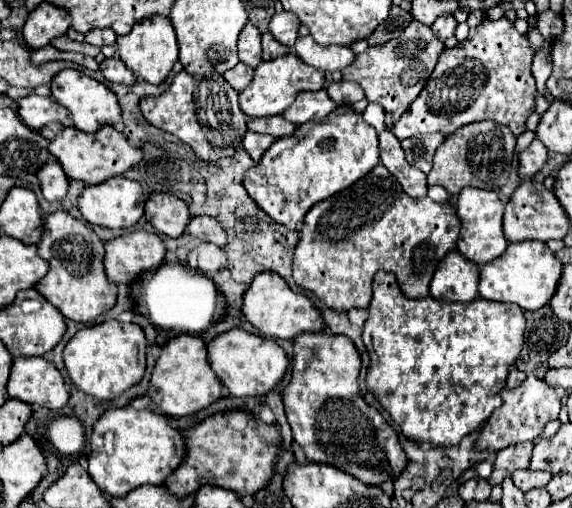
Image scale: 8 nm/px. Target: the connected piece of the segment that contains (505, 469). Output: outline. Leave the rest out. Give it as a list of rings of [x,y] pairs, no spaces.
[[[525,441],[519,445],[509,445],[505,449],[501,449],[497,453],[497,459],[493,461],[493,473],[487,479],[487,483],[493,485],[501,485],[503,479],[511,473],[515,473],[517,469],[527,469],[529,461],[531,461],[533,451],[533,441]]]

